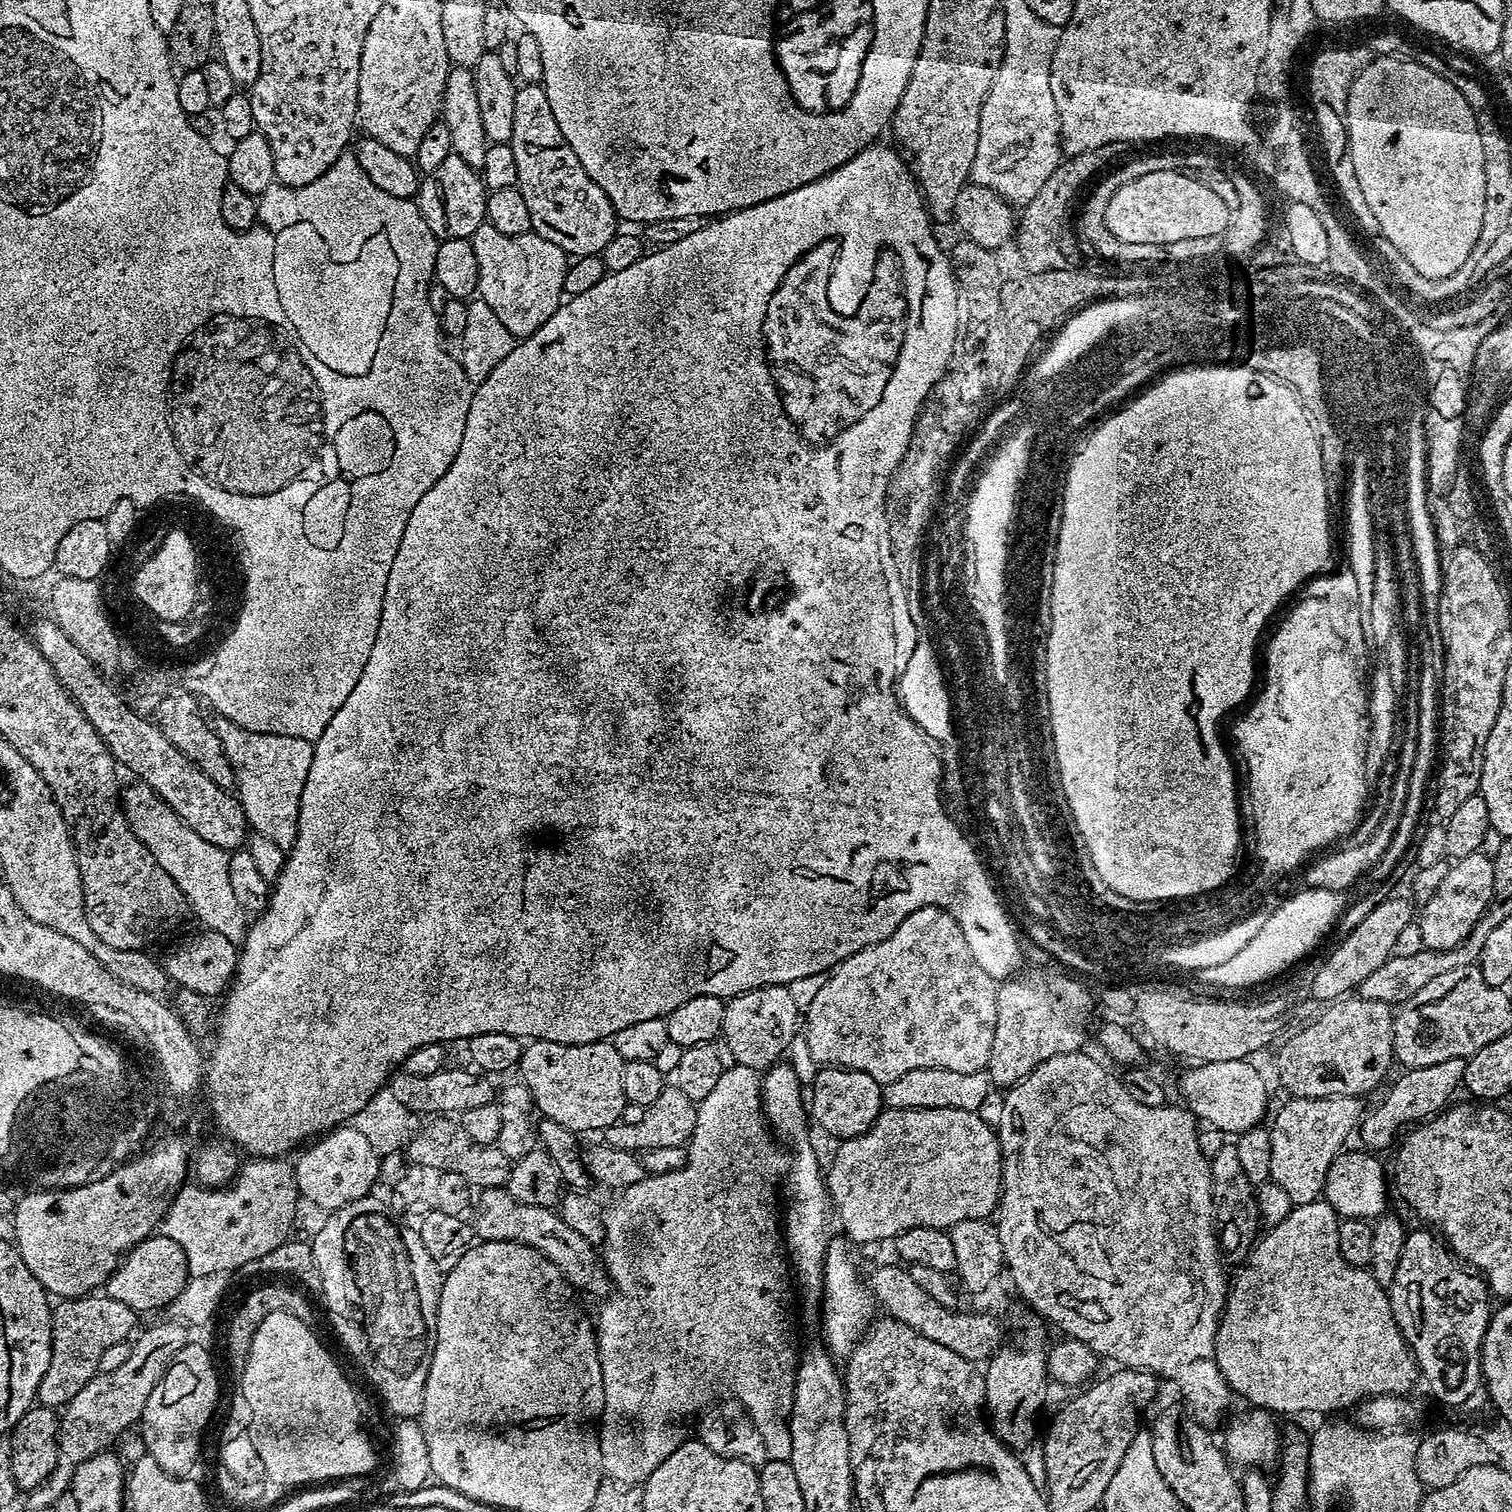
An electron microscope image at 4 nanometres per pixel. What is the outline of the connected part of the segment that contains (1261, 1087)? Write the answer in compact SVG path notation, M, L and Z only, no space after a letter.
M1251 1059L1230 1062L1197 1063L1188 1066L1180 1076L1180 1088L1184 1091L1183 1103L1197 1121L1213 1124L1220 1132L1239 1134L1257 1127L1268 1108L1268 1088L1264 1076L1252 1065Z

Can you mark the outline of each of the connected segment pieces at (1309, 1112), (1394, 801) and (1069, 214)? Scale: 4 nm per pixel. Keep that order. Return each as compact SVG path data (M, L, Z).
M1297 1096L1277 1110L1270 1123L1270 1180L1286 1190L1293 1206L1321 1199L1330 1166L1365 1115L1364 1103L1359 1096Z
M1401 699L1399 701L1398 751L1394 756L1394 772L1399 774L1400 780L1397 780L1393 776L1391 777L1391 789L1388 792L1388 805L1384 808L1384 817L1373 826L1372 833L1370 833L1361 844L1352 844L1349 848L1342 849L1341 852L1329 851L1327 854L1324 854L1329 854L1329 856L1321 855L1319 858L1316 858L1321 858L1321 860L1313 859L1311 863L1303 869L1303 872L1305 871L1305 881L1303 883L1307 885L1307 887L1325 888L1328 891L1347 893L1349 891L1348 887L1350 887L1363 872L1364 875L1371 873L1373 866L1378 862L1378 858L1382 858L1382 850L1386 850L1386 846L1390 846L1390 838L1394 838L1394 830L1402 818L1402 810L1406 802L1410 774L1414 770L1414 758L1416 757L1416 747L1418 746L1417 710L1418 704L1412 704L1412 700Z
M1107 144L1101 148L1090 150L1086 154L1061 159L1054 174L1050 174L1050 178L1046 178L1046 183L1042 185L1040 193L1023 209L1027 219L1024 220L1021 247L1024 248L1024 255L1028 258L1031 268L1081 267L1080 248L1082 249L1082 241L1077 229L1073 226L1078 216L1078 209L1082 204L1082 197L1097 177L1107 173L1113 166L1127 161L1133 155L1132 150L1134 150L1132 144Z

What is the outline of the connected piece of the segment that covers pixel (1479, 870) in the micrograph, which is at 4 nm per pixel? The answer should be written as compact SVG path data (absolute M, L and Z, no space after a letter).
M1479 851L1455 861L1449 867L1446 878L1442 878L1436 893L1424 903L1418 912L1422 942L1427 951L1444 952L1447 948L1464 943L1471 937L1476 923L1485 919L1494 890L1492 861L1493 857L1483 856Z

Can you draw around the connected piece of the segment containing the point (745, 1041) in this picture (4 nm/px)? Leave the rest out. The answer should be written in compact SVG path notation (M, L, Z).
M771 984L770 986L762 986L761 988L755 988L754 990L746 990L742 994L731 997L725 1003L724 1017L722 1018L722 1039L726 1042L726 1046L730 1046L730 1054L734 1054L734 1058L738 1064L742 1066L750 1066L757 1070L767 1070L772 1068L778 1063L781 1063L785 1059L784 1051L792 1044L792 1039L797 1039L798 1029L802 1024L802 1009L794 1002L794 994L790 994L790 990L783 984Z

